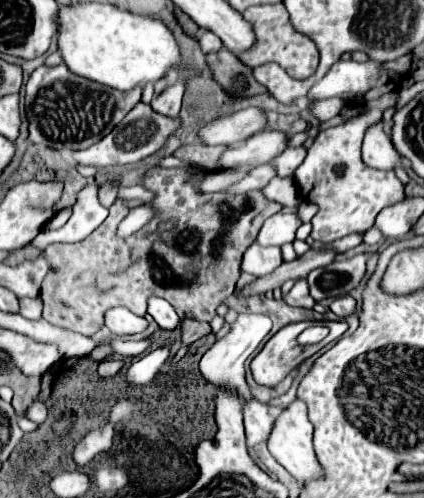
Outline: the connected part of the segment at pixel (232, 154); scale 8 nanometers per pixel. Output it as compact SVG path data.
M259 132L227 148L219 164L221 168L255 168L259 164L271 162L277 154L287 148L287 136L283 132Z

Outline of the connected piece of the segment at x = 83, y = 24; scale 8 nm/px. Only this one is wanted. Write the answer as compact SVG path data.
M89 2L77 6L61 6L59 8L59 52L63 54L63 62L71 72L121 92L129 92L135 86L143 88L147 82L157 82L163 76L167 76L169 70L185 70L179 42L161 20L139 16L129 10L117 8L113 4Z

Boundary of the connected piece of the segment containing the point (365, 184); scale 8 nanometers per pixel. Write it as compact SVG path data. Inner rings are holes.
M391 92L381 100L369 102L369 112L349 120L347 124L327 128L317 134L315 142L307 150L303 164L295 170L295 182L301 190L301 198L319 206L313 216L311 238L323 244L339 240L353 232L365 232L373 226L377 212L405 200L405 184L393 172L377 172L361 160L361 144L365 132L381 120L385 108L395 106L399 92Z

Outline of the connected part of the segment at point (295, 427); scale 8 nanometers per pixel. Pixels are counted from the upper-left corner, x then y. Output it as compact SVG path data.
M295 400L293 404L287 406L287 410L277 418L273 432L269 436L269 452L271 456L297 480L297 482L313 482L313 480L321 480L325 476L321 464L317 462L313 444L311 444L311 434L313 434L313 426L307 418L307 404L301 400Z

